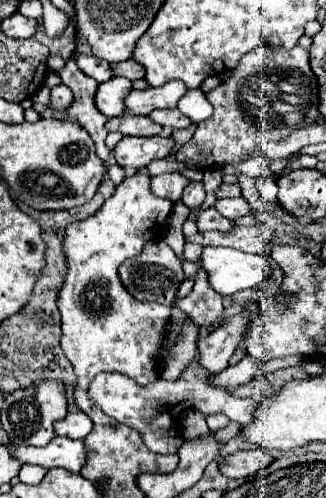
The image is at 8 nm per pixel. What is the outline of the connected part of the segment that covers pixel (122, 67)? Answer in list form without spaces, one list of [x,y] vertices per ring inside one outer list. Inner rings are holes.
[[[133,58],[123,60],[123,62],[117,62],[117,64],[111,64],[111,70],[113,70],[115,76],[125,76],[129,80],[145,78],[145,68],[139,62],[135,62]]]

